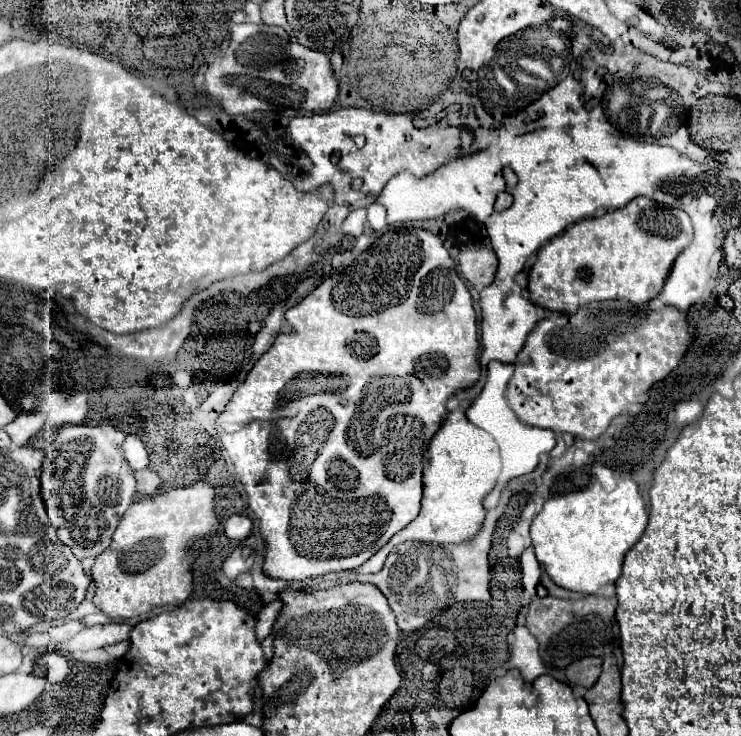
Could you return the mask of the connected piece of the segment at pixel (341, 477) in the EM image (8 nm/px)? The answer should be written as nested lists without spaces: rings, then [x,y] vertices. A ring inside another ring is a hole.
[[[396,229],[378,239],[378,245],[370,247],[344,271],[322,281],[308,297],[304,297],[296,307],[286,311],[288,323],[292,323],[292,333],[280,333],[274,345],[256,361],[246,381],[240,383],[224,413],[216,419],[216,439],[220,441],[222,455],[228,453],[232,465],[244,485],[250,501],[250,509],[260,519],[260,533],[264,537],[264,575],[270,579],[284,581],[304,581],[314,579],[334,571],[354,571],[366,559],[370,559],[380,547],[384,547],[392,535],[402,531],[412,519],[416,519],[422,501],[422,455],[428,451],[428,443],[446,419],[446,401],[456,391],[466,391],[480,379],[480,343],[476,313],[472,307],[472,295],[456,273],[456,265],[444,249],[442,241],[424,229]],[[364,305],[386,305],[386,311],[372,315],[348,315],[342,311],[356,311],[352,307]]]

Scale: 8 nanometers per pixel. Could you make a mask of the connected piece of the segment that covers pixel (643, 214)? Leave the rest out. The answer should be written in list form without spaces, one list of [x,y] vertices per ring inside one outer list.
[[[636,197],[622,209],[610,209],[602,217],[590,217],[574,223],[560,237],[550,239],[536,255],[536,263],[528,273],[530,299],[550,311],[576,313],[584,303],[608,301],[608,299],[628,299],[634,305],[644,305],[654,299],[672,269],[674,259],[692,241],[692,223],[688,213],[674,207],[664,207],[648,197]]]

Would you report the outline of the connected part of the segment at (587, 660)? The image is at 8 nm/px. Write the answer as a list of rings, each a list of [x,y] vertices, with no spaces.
[[[584,657],[566,667],[566,677],[574,685],[590,689],[596,683],[596,679],[600,677],[600,671],[602,671],[600,657]]]

